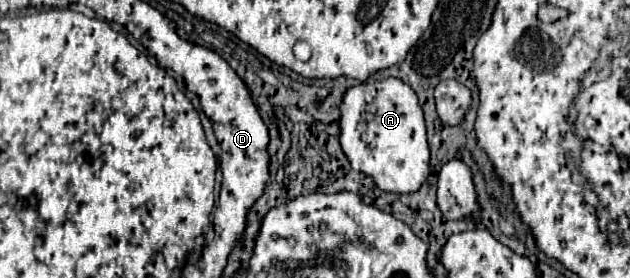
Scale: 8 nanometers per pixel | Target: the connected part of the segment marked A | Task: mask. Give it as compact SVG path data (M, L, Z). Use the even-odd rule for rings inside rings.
M387 77L381 81L349 87L343 95L339 111L341 111L341 119L339 119L341 149L355 171L373 177L375 185L389 193L399 193L399 195L413 193L423 185L423 181L429 175L429 145L423 123L423 111L417 103L417 95L413 93L413 89L409 89L409 85L393 77Z

